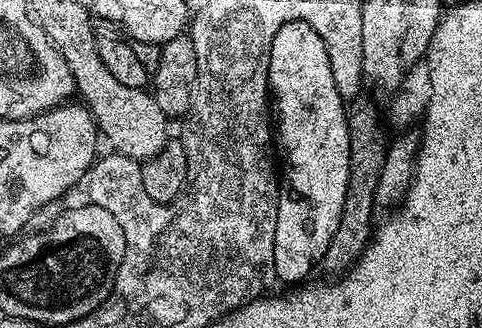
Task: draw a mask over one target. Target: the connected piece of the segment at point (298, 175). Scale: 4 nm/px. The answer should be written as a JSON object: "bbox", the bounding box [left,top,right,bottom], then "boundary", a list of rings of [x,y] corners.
{"bbox":[269,21,350,283],"boundary":[[[292,21],[283,27],[279,27],[279,31],[271,43],[271,55],[269,56],[269,92],[275,98],[275,117],[277,113],[277,129],[275,125],[275,137],[276,140],[277,137],[281,140],[281,149],[285,152],[286,163],[289,164],[289,170],[286,171],[285,177],[283,173],[283,176],[280,178],[279,192],[277,194],[277,218],[275,219],[275,267],[277,268],[277,271],[275,277],[278,282],[281,280],[297,281],[293,283],[301,283],[308,278],[305,276],[307,276],[313,268],[318,268],[319,262],[327,251],[328,244],[331,243],[332,236],[335,235],[336,227],[339,225],[339,219],[343,210],[343,201],[347,194],[349,175],[350,138],[347,109],[344,109],[344,107],[341,106],[341,104],[343,104],[343,98],[341,92],[337,90],[335,75],[331,71],[327,47],[325,46],[325,41],[321,37],[321,33],[315,31],[315,27],[311,27],[305,21]]]}

